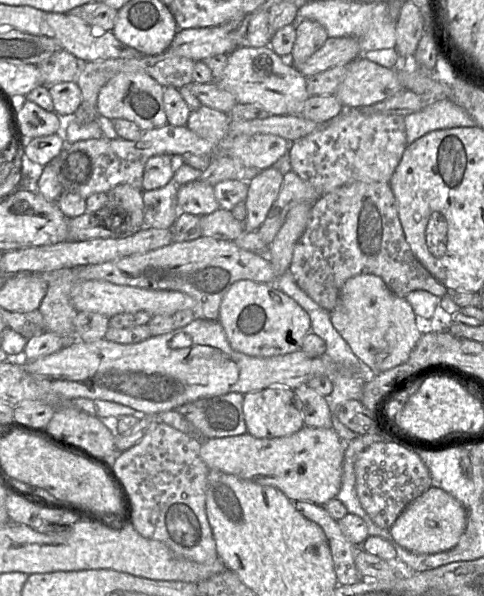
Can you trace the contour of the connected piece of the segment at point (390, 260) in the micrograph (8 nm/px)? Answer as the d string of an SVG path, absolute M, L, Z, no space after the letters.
M354 182L320 196L312 204L308 224L294 247L288 272L312 300L329 312L336 307L344 283L360 274L380 277L395 295L403 298L416 290L427 291L440 298L449 292L414 256L405 239L397 201L388 182Z

